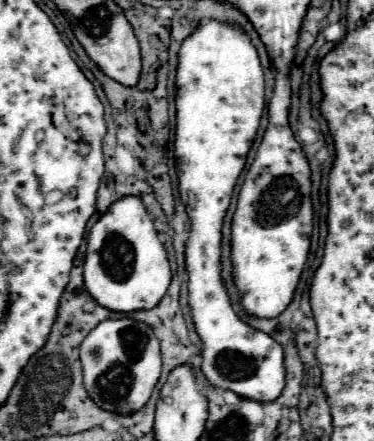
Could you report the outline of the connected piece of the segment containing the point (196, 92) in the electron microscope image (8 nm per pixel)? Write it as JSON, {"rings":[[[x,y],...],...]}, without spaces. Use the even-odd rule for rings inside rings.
{"rings":[[[207,20],[193,34],[189,34],[179,50],[179,68],[177,68],[177,128],[175,128],[175,158],[179,172],[179,194],[191,218],[191,236],[187,240],[185,262],[189,272],[189,306],[195,320],[199,338],[203,340],[203,362],[201,370],[213,386],[221,386],[237,392],[243,398],[271,402],[275,400],[285,386],[285,366],[283,366],[283,348],[269,334],[251,328],[243,322],[227,296],[225,282],[221,278],[221,226],[225,212],[231,202],[233,186],[245,166],[247,152],[253,144],[253,138],[259,128],[261,114],[265,110],[265,80],[259,54],[251,44],[251,38],[243,28]]]}

